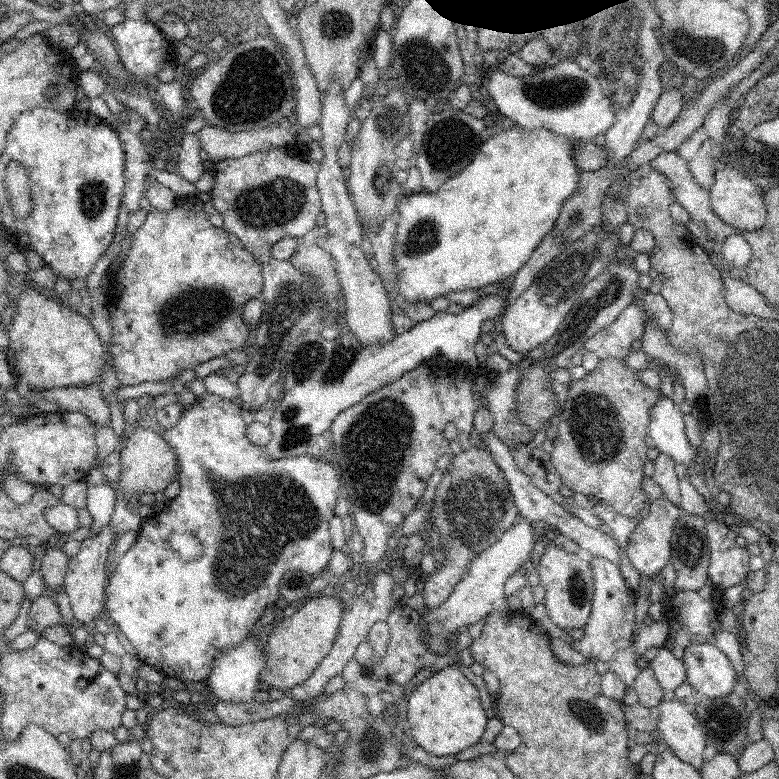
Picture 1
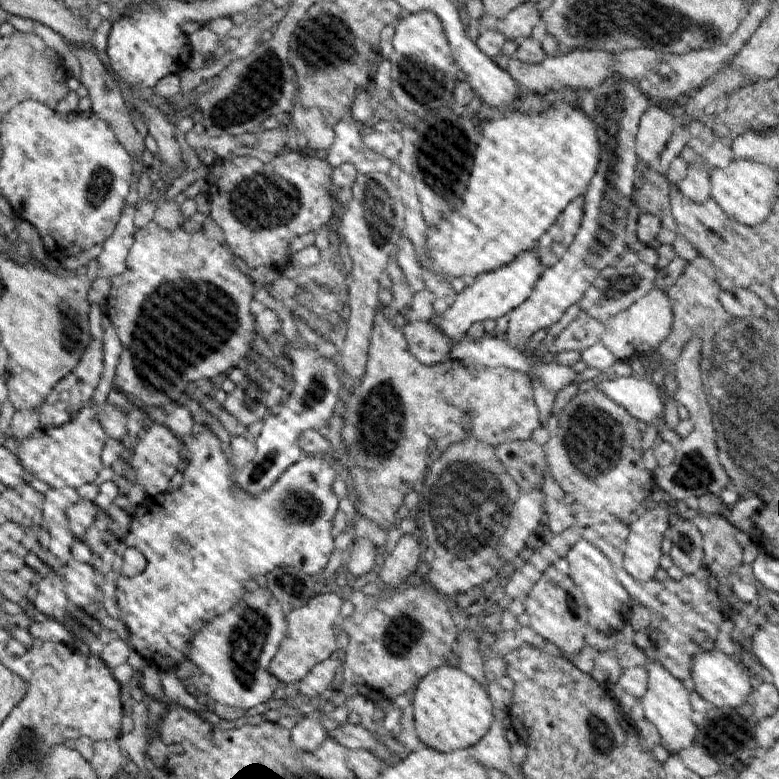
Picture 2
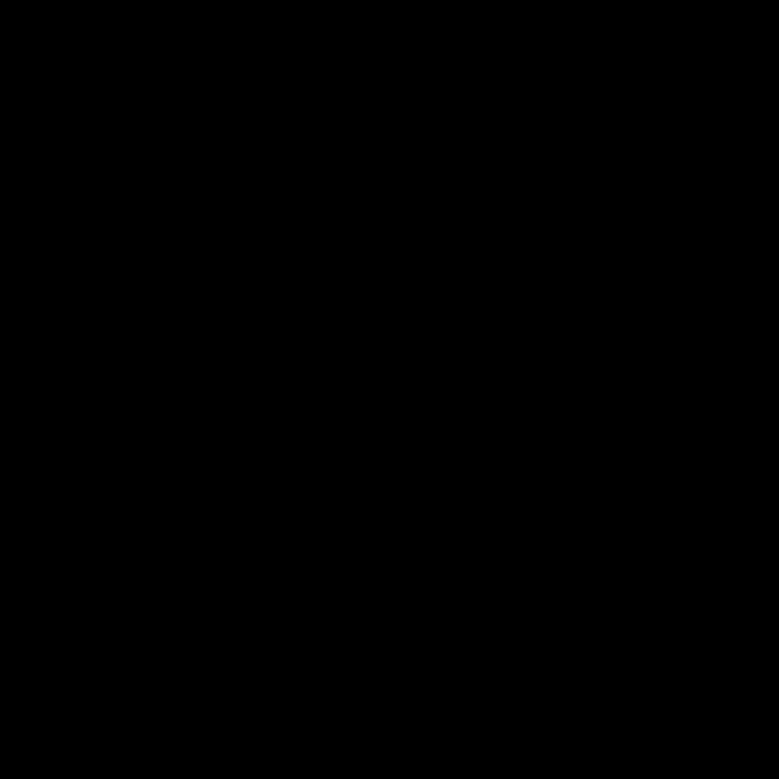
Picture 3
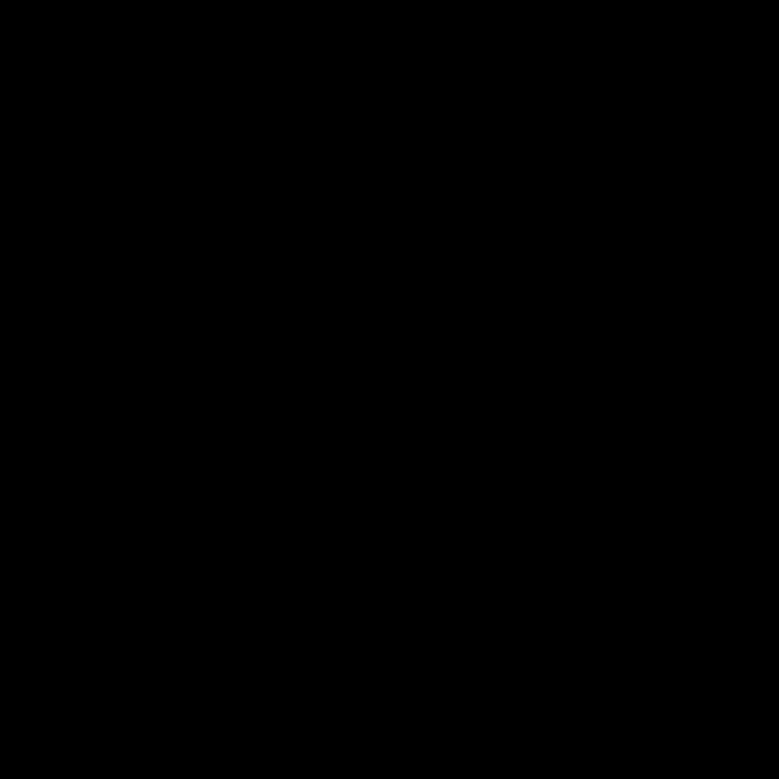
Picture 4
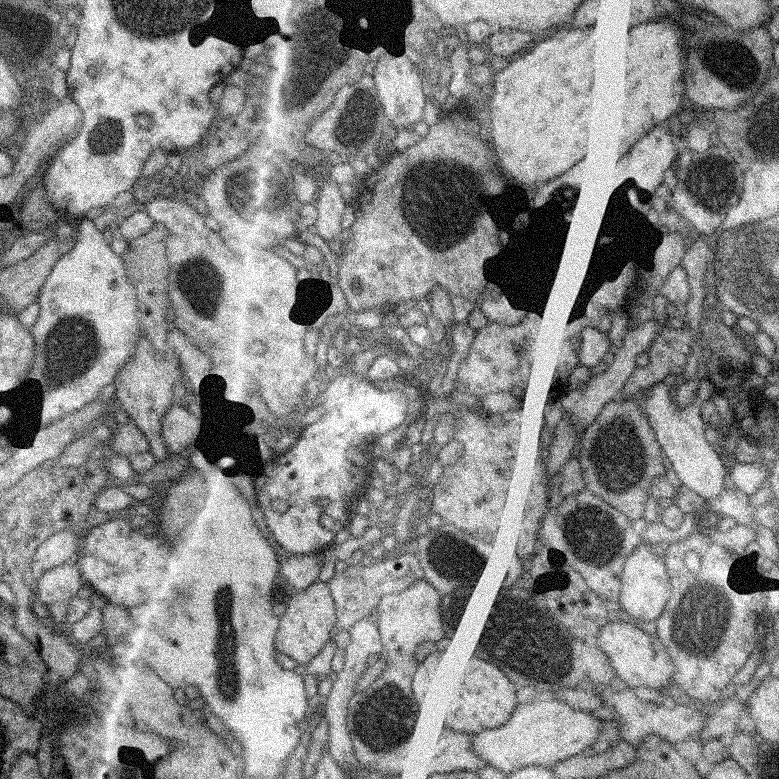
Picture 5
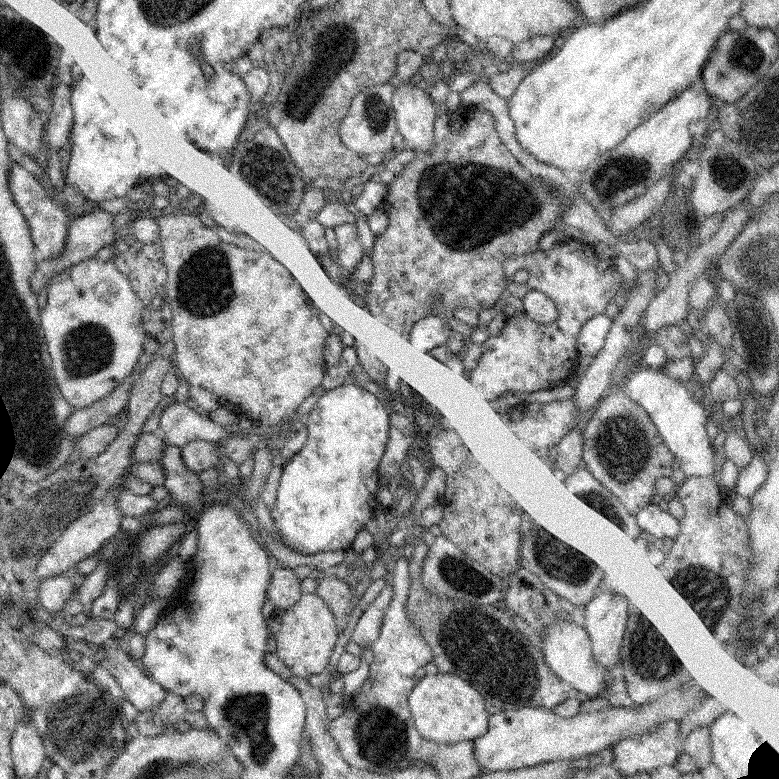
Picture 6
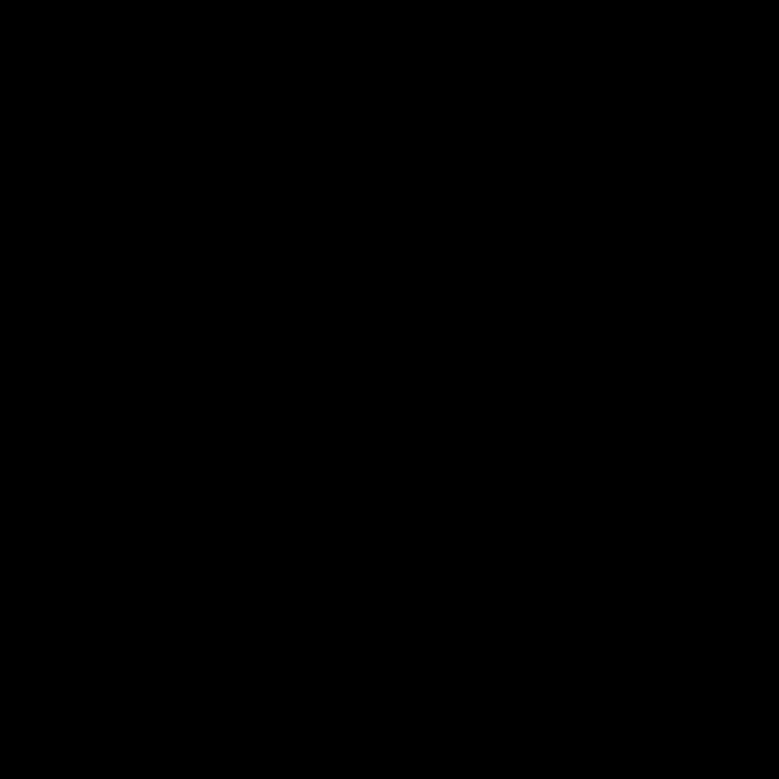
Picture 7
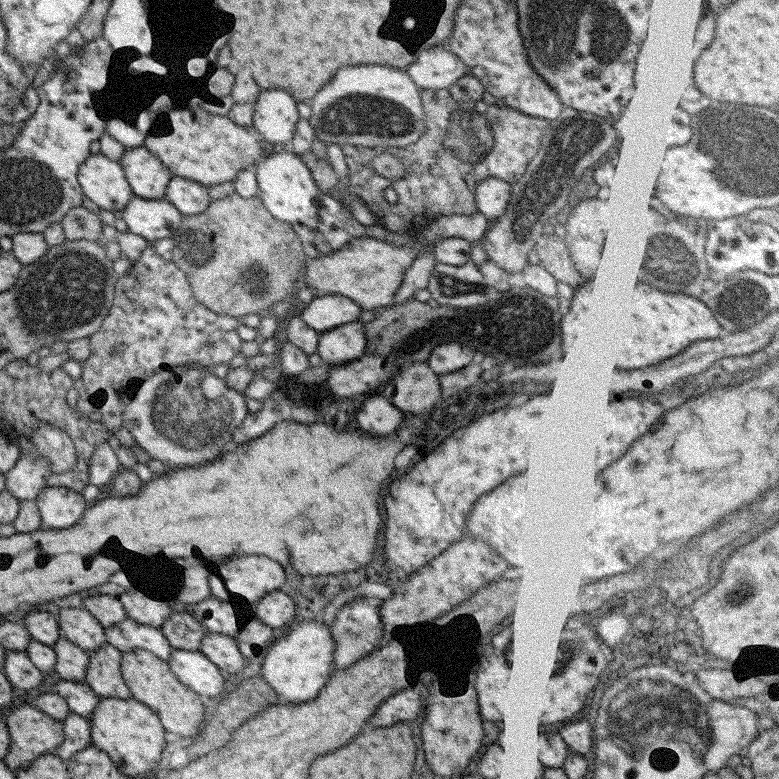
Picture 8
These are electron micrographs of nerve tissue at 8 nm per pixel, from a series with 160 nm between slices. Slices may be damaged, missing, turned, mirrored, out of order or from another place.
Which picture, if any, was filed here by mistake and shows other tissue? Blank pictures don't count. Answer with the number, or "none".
8

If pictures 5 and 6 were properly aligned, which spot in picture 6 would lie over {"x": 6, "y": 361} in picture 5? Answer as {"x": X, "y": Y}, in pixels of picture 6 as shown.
{"x": 7, "y": 372}

